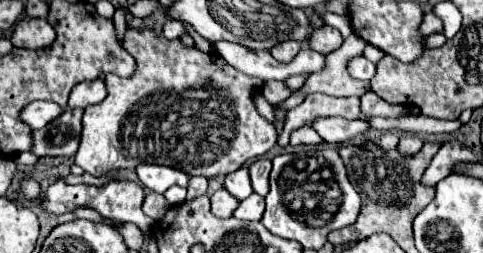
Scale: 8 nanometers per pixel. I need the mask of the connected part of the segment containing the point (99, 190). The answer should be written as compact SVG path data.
M57 178L49 188L47 192L43 192L43 198L45 198L45 208L53 214L65 214L77 206L91 206L95 210L99 210L101 216L105 218L113 218L113 220L119 220L119 222L133 222L137 224L143 232L147 232L151 226L153 226L153 218L145 216L143 210L141 210L141 204L143 204L143 188L135 182L123 182L123 180L111 180L109 184L105 186L87 186L87 184L67 184L63 178Z

